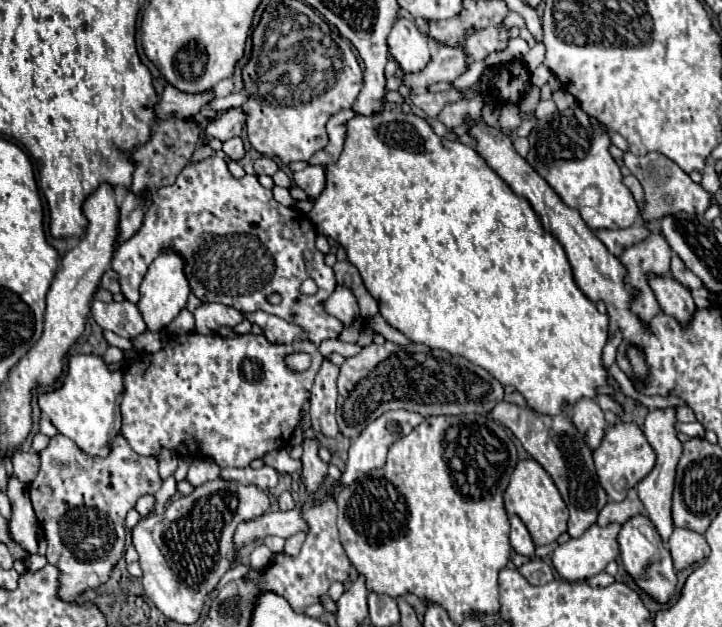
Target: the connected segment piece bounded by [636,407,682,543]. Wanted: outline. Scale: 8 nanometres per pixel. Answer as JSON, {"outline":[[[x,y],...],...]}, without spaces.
{"outline":[[[666,407],[666,409],[654,409],[646,415],[646,421],[644,421],[644,435],[648,439],[648,443],[654,447],[656,451],[656,465],[654,469],[636,485],[636,491],[640,495],[640,501],[644,503],[646,511],[648,511],[648,517],[650,521],[654,523],[654,527],[658,529],[662,541],[666,543],[668,537],[672,535],[674,531],[674,523],[672,523],[672,487],[674,487],[674,475],[676,475],[676,465],[678,465],[678,459],[682,455],[682,443],[680,439],[676,437],[676,413],[674,413],[676,407]]]}

